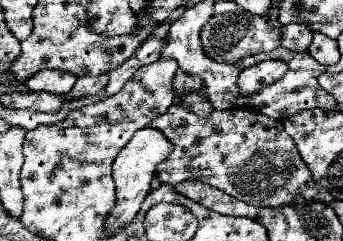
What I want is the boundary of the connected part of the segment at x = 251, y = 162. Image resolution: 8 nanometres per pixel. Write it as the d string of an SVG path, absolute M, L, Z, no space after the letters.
M173 103L149 127L163 131L173 143L173 153L157 167L161 183L205 181L255 207L281 207L285 205L285 193L301 195L309 201L317 201L319 197L315 181L301 161L293 139L285 133L283 123L253 109L213 109L209 117L197 117L185 105Z

